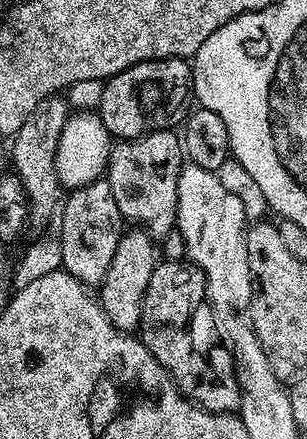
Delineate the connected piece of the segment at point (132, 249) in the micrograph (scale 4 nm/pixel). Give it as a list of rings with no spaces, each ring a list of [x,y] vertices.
[[[129,230],[119,238],[115,254],[111,257],[111,266],[99,285],[99,299],[107,318],[120,332],[136,333],[141,326],[141,303],[147,294],[151,274],[159,263],[159,248],[154,237],[144,230]]]

